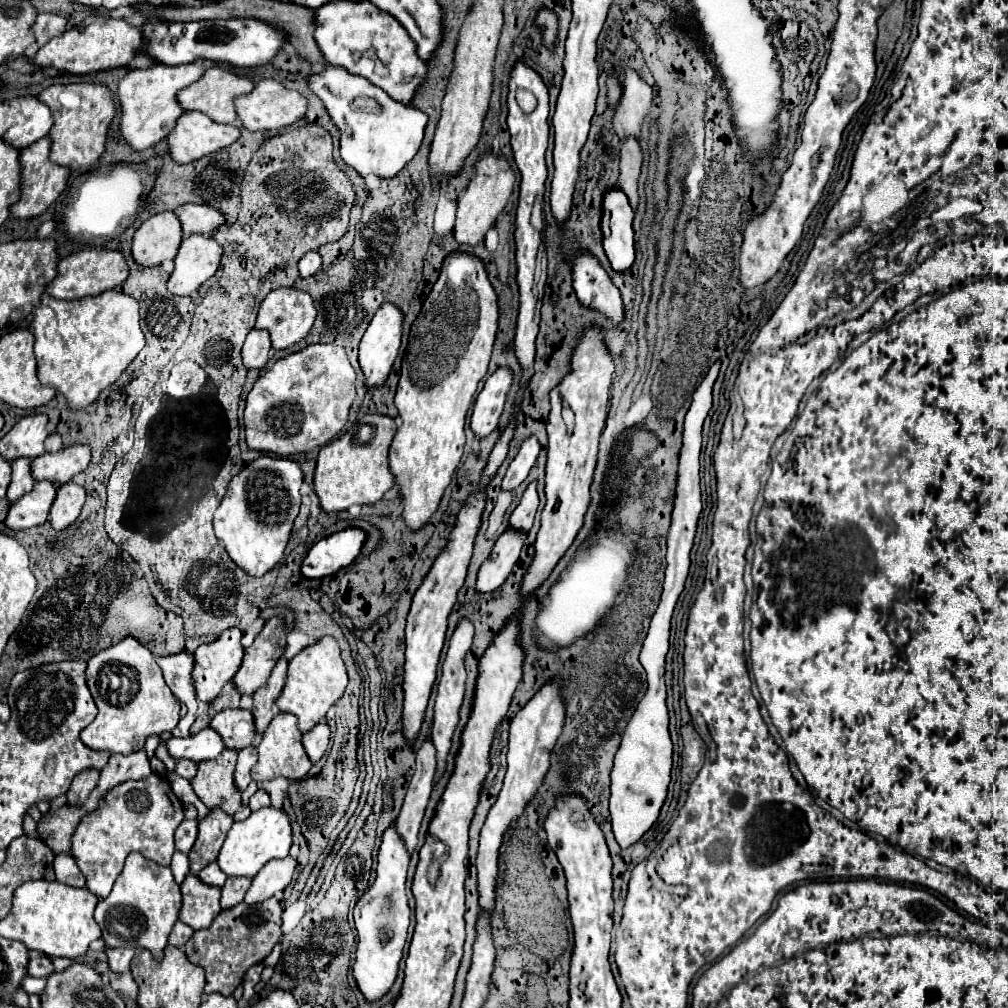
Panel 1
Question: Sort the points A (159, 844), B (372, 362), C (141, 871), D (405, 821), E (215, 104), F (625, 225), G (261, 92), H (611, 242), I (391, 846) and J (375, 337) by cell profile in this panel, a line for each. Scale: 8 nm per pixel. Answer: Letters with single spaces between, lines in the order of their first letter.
A
B J
C
D
E
F H
G
I

